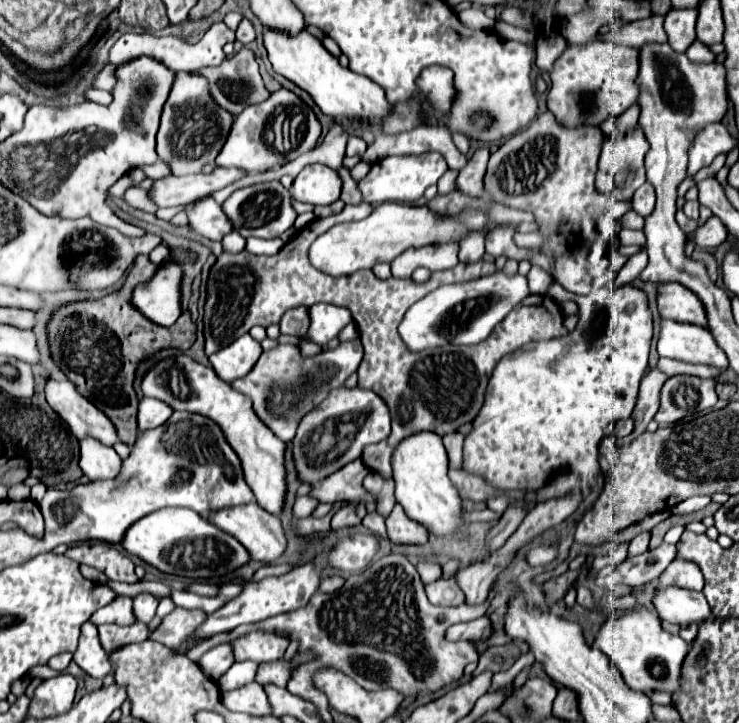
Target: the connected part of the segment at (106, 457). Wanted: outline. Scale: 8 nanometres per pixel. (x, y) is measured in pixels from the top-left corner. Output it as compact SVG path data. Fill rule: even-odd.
M96 439L80 441L80 467L92 481L116 479L122 471L122 459L112 447L96 443Z

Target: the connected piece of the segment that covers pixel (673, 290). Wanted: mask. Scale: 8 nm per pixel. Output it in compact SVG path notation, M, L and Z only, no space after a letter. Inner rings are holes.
M666 283L660 287L658 309L664 319L672 319L678 323L692 323L708 329L704 303L682 283Z

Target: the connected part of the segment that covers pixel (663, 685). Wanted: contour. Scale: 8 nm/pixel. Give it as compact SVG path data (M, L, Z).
M646 607L630 611L624 617L615 617L610 612L608 623L596 635L594 647L608 655L612 667L618 667L624 681L634 691L666 691L672 695L682 689L682 663L690 647L682 637L666 633L660 625L660 617Z

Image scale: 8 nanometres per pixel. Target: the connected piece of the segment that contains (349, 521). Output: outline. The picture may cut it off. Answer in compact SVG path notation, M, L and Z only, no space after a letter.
M350 501L346 507L342 507L340 511L334 513L331 519L331 528L338 529L338 527L352 527L360 525L362 520L356 515L356 505L360 501Z

